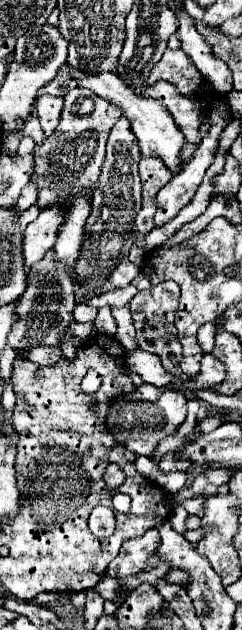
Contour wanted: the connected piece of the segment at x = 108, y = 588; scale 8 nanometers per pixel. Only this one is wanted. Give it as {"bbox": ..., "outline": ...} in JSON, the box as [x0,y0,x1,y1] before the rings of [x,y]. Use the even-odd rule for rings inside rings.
{"bbox":[92,577,120,599],"outline":[[[104,577],[104,581],[100,581],[100,585],[96,585],[96,589],[92,589],[92,591],[96,591],[98,595],[102,593],[102,597],[104,597],[104,599],[112,599],[112,597],[118,597],[118,593],[114,593],[116,589],[120,589],[118,579]]]}

